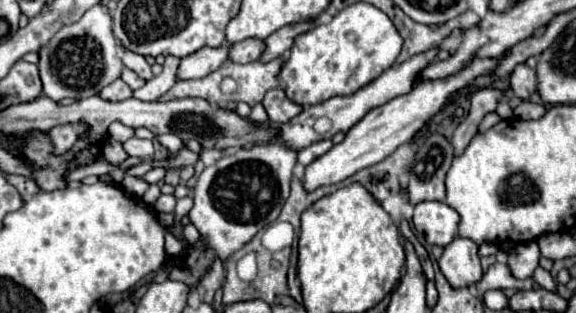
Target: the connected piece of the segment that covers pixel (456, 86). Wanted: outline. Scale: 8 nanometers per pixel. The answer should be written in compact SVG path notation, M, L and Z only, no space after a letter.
M475 57L465 69L461 69L457 75L449 75L445 79L421 79L409 93L399 95L395 99L391 99L389 103L369 111L357 125L353 125L347 131L347 137L343 139L343 143L333 145L331 151L327 151L323 157L315 159L311 165L307 165L305 177L303 177L303 185L307 191L313 191L321 185L333 185L339 183L347 177L351 177L353 173L357 173L359 169L371 167L379 161L383 161L385 157L389 157L399 145L411 141L423 127L425 123L437 115L447 103L451 103L451 99L461 93L463 89L471 87L475 83L477 77L485 77L485 75L493 75L497 69L497 59L481 59Z

